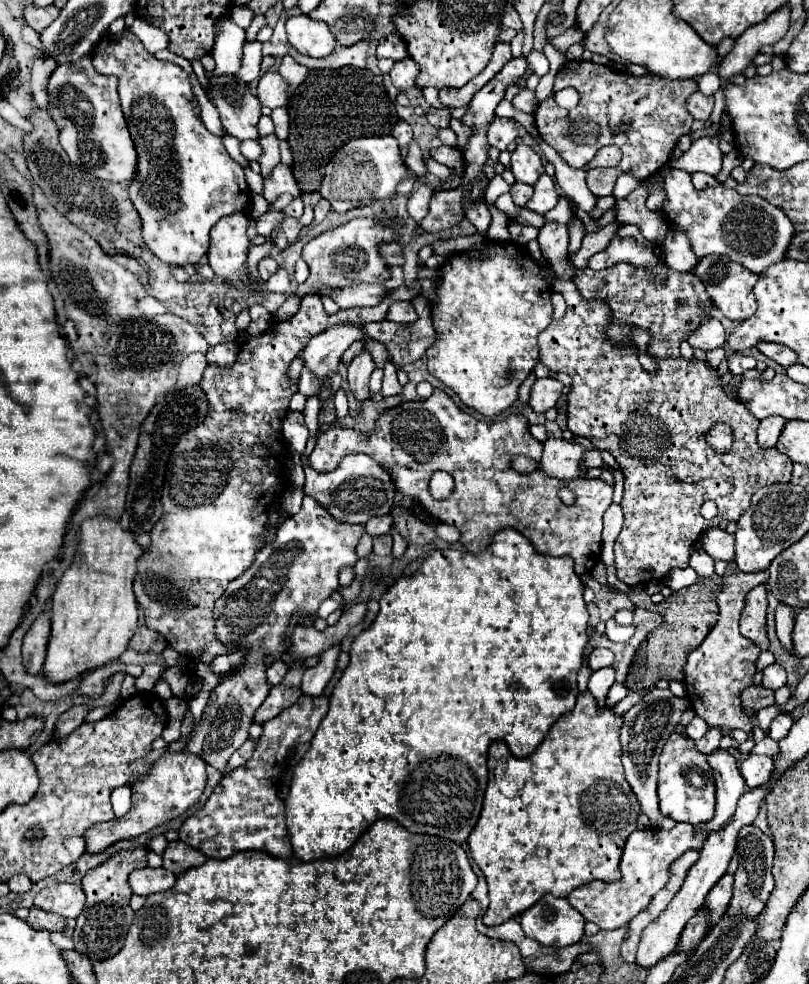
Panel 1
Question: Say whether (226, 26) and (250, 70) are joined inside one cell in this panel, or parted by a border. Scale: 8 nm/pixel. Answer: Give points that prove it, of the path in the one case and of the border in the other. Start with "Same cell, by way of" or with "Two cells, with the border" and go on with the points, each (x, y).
Two cells, with the border (234, 75), (241, 68), (243, 47), (247, 41)

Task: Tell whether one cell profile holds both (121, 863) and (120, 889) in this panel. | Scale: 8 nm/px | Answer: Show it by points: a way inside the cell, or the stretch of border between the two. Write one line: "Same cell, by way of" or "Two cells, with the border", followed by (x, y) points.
Same cell, by way of (120, 876)

